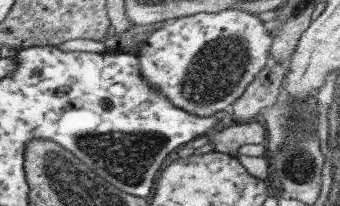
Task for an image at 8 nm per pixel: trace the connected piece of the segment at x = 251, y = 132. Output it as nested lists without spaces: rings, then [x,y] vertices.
[[[258,121],[237,122],[212,136],[208,144],[212,144],[214,152],[237,157],[240,147],[246,144],[266,144],[267,136],[266,127]]]

